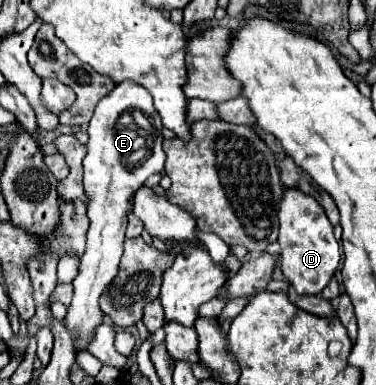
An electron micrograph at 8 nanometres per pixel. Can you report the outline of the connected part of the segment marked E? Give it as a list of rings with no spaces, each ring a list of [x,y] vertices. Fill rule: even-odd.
[[[134,82],[116,84],[116,88],[98,102],[94,116],[88,126],[88,154],[84,158],[84,192],[88,204],[88,244],[80,258],[78,274],[74,278],[74,296],[64,316],[64,326],[70,330],[76,352],[88,350],[94,330],[102,324],[104,312],[98,306],[98,298],[104,288],[116,278],[118,264],[122,256],[124,232],[128,214],[132,212],[134,192],[152,176],[164,170],[164,150],[162,150],[162,120],[154,110],[152,96],[146,88]],[[144,114],[144,122],[136,122],[132,116]]]

